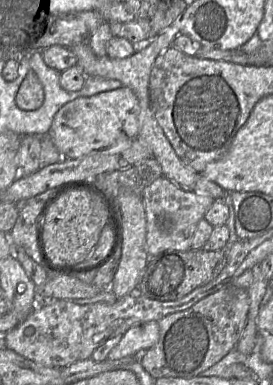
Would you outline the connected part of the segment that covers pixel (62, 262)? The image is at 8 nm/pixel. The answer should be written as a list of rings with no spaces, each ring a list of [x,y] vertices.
[[[71,189],[60,195],[48,209],[43,223],[45,252],[53,266],[60,270],[81,267],[81,263],[95,250],[107,220],[106,205],[97,194]]]

